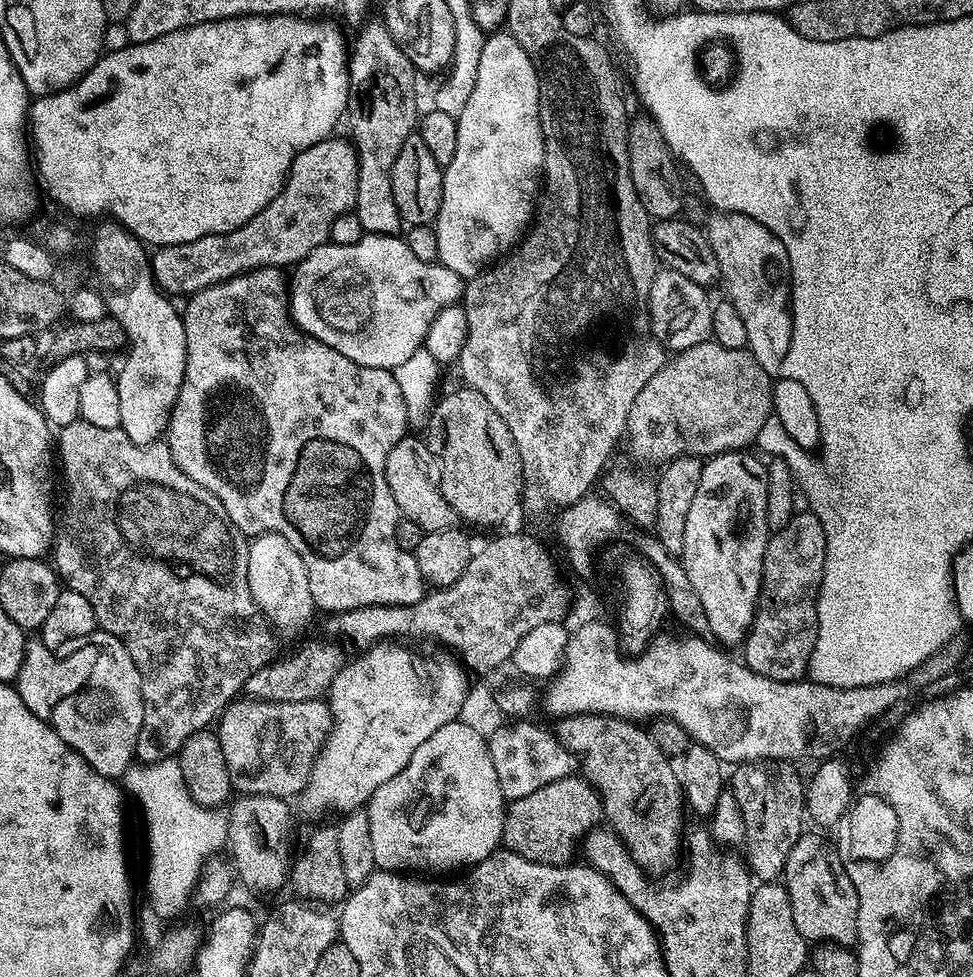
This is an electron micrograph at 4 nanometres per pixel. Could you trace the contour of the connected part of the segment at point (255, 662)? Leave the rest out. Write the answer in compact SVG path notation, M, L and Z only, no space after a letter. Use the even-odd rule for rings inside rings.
M79 419L70 422L70 426L59 429L58 464L59 467L60 464L64 467L64 480L68 483L68 497L64 500L64 509L61 512L59 509L50 549L50 563L56 569L57 576L62 578L65 585L70 586L78 594L82 594L82 598L86 598L90 602L90 606L94 606L97 625L101 629L105 628L110 634L109 637L123 642L138 670L140 689L144 699L144 729L140 731L136 739L134 756L142 764L153 764L159 760L175 757L179 753L180 747L186 742L186 738L190 738L196 732L205 731L211 725L208 723L211 720L213 723L220 713L241 695L244 683L250 678L250 674L254 674L273 659L274 653L272 651L276 648L277 640L272 625L268 623L268 619L265 618L264 613L261 612L260 607L256 605L250 594L248 560L242 560L242 558L238 560L234 578L228 572L224 576L224 580L220 580L218 552L224 552L226 538L224 538L222 526L212 518L214 510L210 506L202 508L200 504L196 504L196 494L184 492L182 488L174 490L176 492L174 496L180 496L176 510L172 510L172 506L144 506L138 500L120 500L122 490L126 486L130 486L134 480L148 476L146 474L146 460L150 460L150 458L164 458L164 456L156 456L156 454L150 456L146 450L138 450L138 442L130 442L130 438L126 438L126 434L120 427L99 428L98 426L90 426L90 422Z

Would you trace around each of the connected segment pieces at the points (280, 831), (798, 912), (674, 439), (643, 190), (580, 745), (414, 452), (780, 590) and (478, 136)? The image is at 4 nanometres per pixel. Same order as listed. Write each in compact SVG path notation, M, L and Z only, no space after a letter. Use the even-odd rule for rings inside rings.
M248 793L235 797L226 812L226 823L228 825L227 847L231 848L230 855L233 869L237 879L244 884L245 888L256 893L266 894L276 891L283 883L287 883L290 874L290 816L289 804L283 797L272 795L250 795Z
M808 830L794 842L790 858L786 858L782 883L790 894L794 926L798 926L798 934L804 940L852 946L858 934L858 894L835 843L824 836L827 835Z
M711 338L675 353L665 359L664 365L646 382L646 386L642 386L638 398L634 398L634 404L630 406L626 440L628 436L628 448L633 458L644 464L659 465L677 456L711 458L722 452L735 452L755 445L762 424L773 415L774 380L770 376L769 370L763 369L747 348L722 346Z
M647 114L633 115L629 119L628 161L630 162L630 182L634 182L638 202L642 202L649 217L656 222L679 217L686 195L686 189L680 185L681 169L672 151L668 149L668 143L664 141L664 135L656 121Z
M577 715L565 716L557 719L555 724L554 731L556 733L556 739L563 744L566 751L572 753L572 755L576 757L579 771L582 773L584 779L587 780L597 792L599 792L603 819L607 821L612 831L619 836L620 841L624 843L624 849L626 849L627 852L632 855L632 861L634 861L634 863L637 864L637 866L639 866L643 872L649 874L657 874L656 872L666 871L667 868L679 858L680 852L682 856L682 833L685 831L684 824L682 821L680 821L680 815L682 815L683 812L686 812L686 801L680 787L680 777L677 769L673 767L673 765L672 768L670 765L668 765L671 763L669 763L669 761L666 759L664 753L658 750L658 746L654 746L654 742L648 736L647 731L645 731L645 729L641 727L639 723L631 720L621 720L616 716L606 715Z
M405 434L390 450L386 458L386 486L394 494L397 513L410 522L418 522L425 532L437 532L443 528L453 527L458 517L453 508L446 502L438 483L435 471L428 472L430 453L427 443L413 434Z
M810 510L797 511L777 532L771 533L764 551L760 597L752 619L752 629L742 645L743 663L752 671L778 681L799 681L807 673L818 638L816 596L824 573L824 531L818 518Z
M496 30L485 39L482 46L482 58L478 58L478 78L474 82L474 90L470 90L470 98L466 98L466 106L462 106L460 115L456 117L458 126L458 146L454 150L454 158L443 169L444 189L442 190L442 202L440 213L437 214L434 227L438 238L438 260L446 265L454 274L465 278L477 276L484 271L489 262L503 257L527 233L534 220L534 209L538 203L538 193L542 188L542 173L544 170L544 135L540 129L538 118L538 92L534 68L522 46L513 38L507 30Z

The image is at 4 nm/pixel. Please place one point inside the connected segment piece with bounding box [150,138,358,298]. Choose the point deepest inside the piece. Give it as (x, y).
(321, 185)

